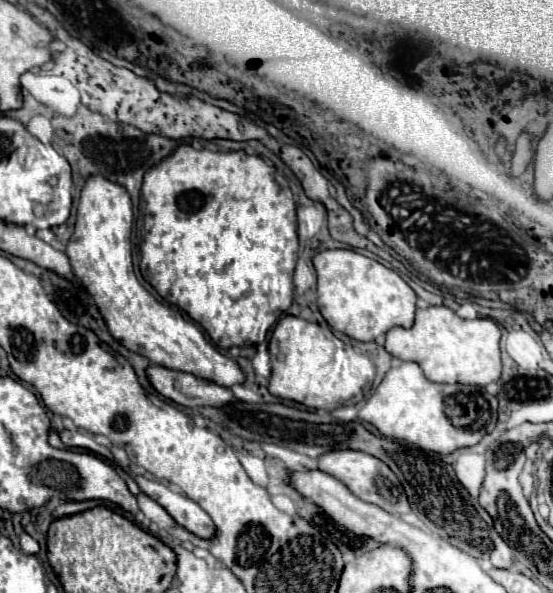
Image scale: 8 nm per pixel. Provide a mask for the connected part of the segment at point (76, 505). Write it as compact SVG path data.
M83 500L83 502L61 502L55 510L53 510L53 518L59 518L59 516L69 516L69 514L77 514L77 512L83 512L87 508L93 508L97 506L99 502L97 500Z

